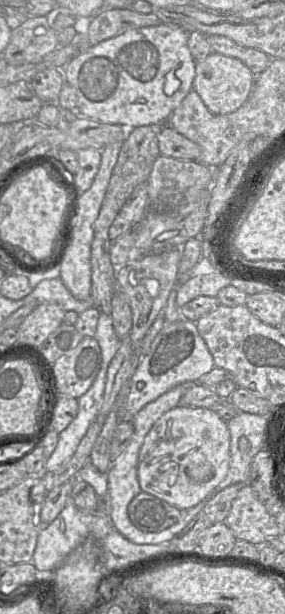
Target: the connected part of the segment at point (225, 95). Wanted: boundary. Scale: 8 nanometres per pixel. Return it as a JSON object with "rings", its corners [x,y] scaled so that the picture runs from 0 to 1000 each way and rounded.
{"rings":[[[751,85],[716,98],[695,99],[684,112],[688,124],[674,145],[751,187],[807,186],[853,173],[877,156],[898,125],[839,96]]]}

